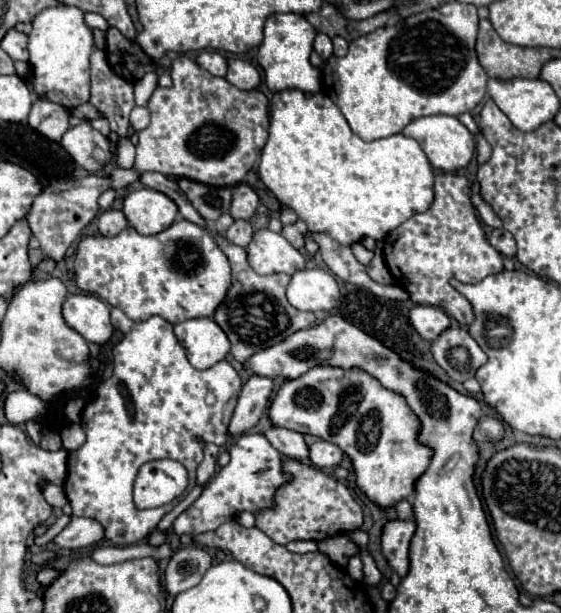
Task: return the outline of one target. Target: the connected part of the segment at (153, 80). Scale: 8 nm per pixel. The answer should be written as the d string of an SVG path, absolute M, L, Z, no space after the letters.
M150 72L135 82L134 97L137 106L146 106L148 104L153 91L157 87L157 79L157 73Z

